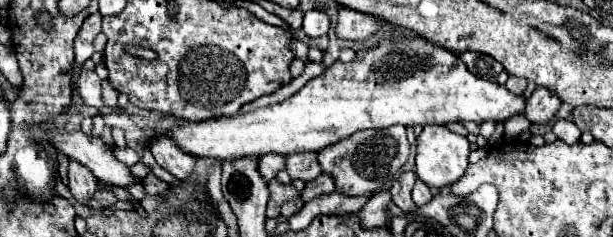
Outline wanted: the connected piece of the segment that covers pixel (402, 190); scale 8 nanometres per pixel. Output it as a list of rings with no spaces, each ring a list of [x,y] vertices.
[[[405,172],[397,182],[393,182],[393,188],[391,188],[391,196],[393,196],[393,202],[403,210],[403,212],[413,212],[417,210],[417,204],[411,200],[411,188],[415,184],[415,174],[413,172]]]

